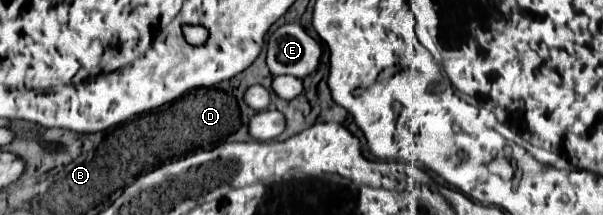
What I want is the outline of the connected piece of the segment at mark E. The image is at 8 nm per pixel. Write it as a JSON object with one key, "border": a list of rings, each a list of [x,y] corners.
{"border":[[[298,22],[276,28],[266,46],[266,64],[272,74],[290,74],[304,78],[312,74],[320,62],[322,50]]]}

